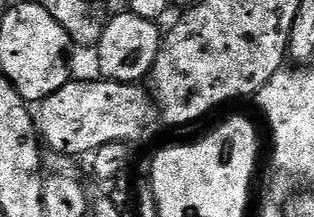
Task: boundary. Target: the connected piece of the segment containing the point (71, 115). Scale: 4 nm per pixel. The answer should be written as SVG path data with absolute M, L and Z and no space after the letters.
M103 77L69 81L38 104L35 116L43 146L60 155L91 156L102 145L131 144L148 127L154 104L147 90L134 83L114 83Z

